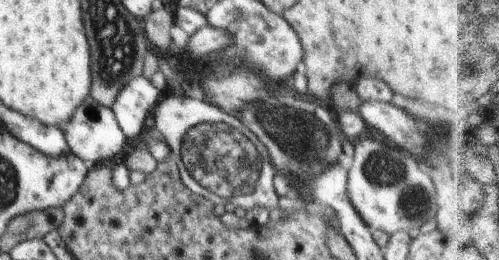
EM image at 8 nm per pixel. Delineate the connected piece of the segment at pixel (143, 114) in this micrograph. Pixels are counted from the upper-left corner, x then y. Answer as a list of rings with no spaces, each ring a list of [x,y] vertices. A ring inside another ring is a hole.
[[[145,77],[134,78],[120,90],[112,110],[127,138],[142,135],[151,122],[152,112],[163,94]]]

